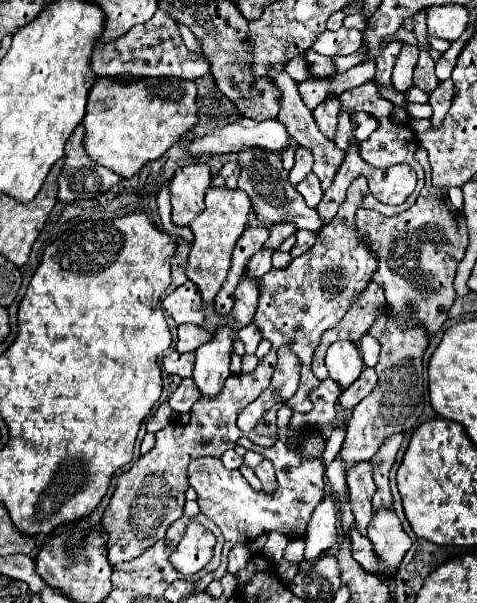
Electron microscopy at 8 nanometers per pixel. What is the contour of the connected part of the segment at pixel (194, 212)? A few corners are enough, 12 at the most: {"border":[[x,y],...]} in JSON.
{"border":[[210,166],[178,168],[170,182],[172,224],[204,210]]}

